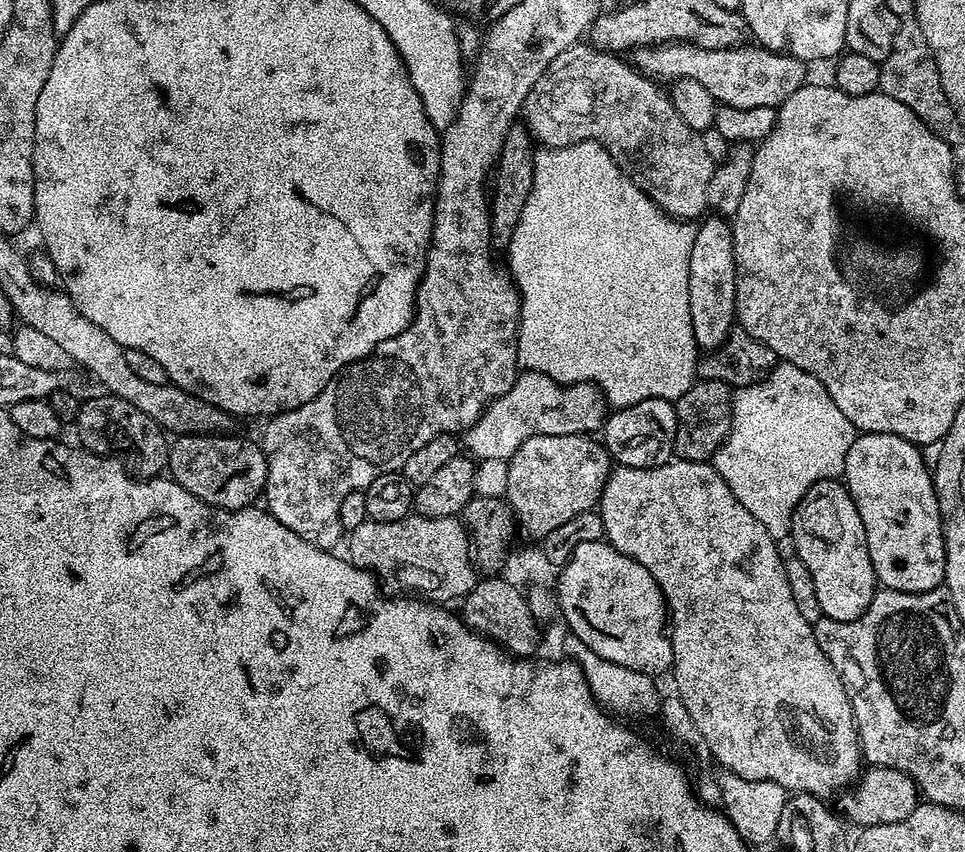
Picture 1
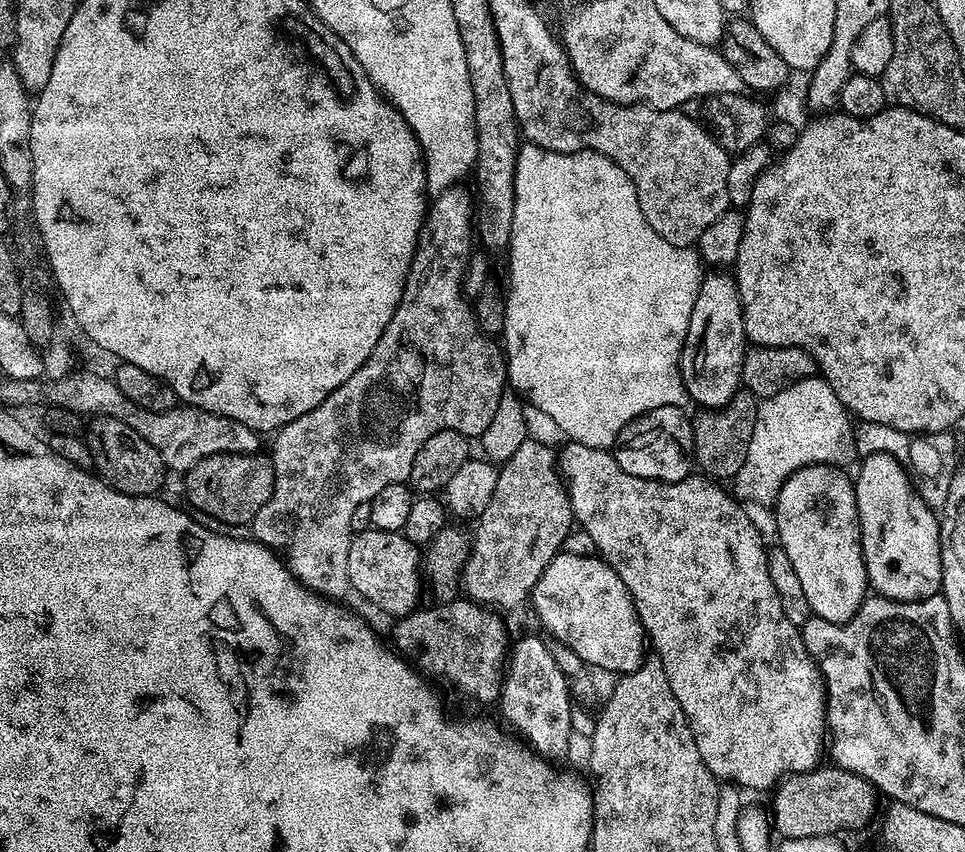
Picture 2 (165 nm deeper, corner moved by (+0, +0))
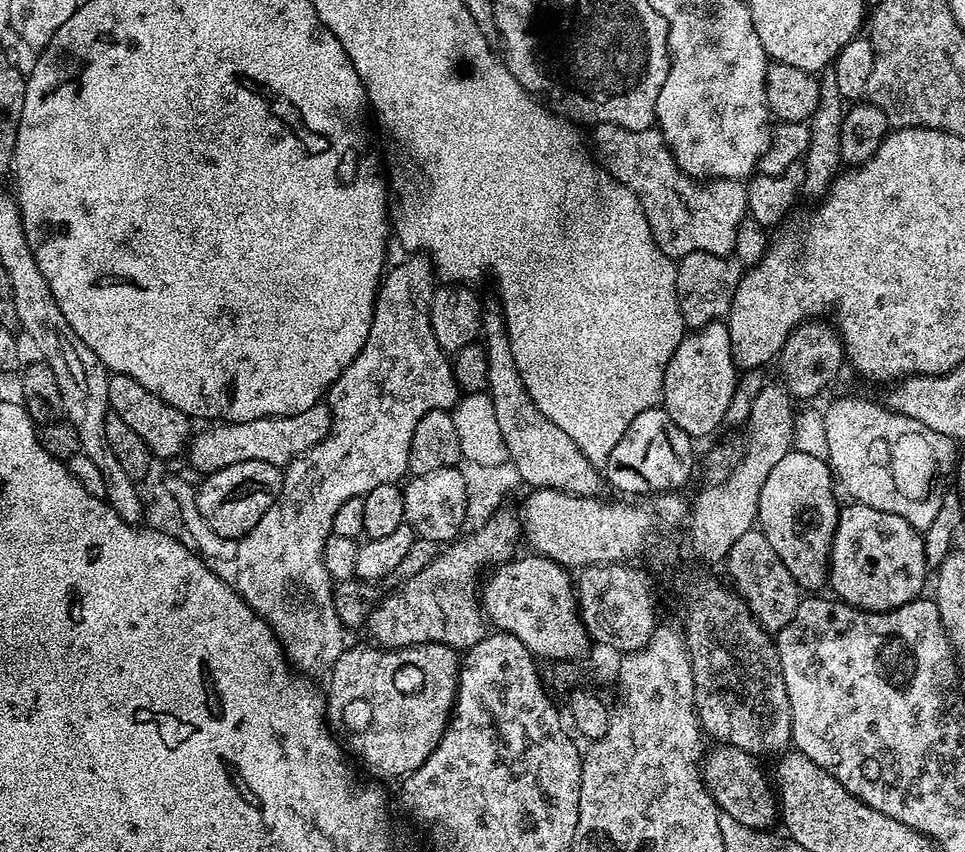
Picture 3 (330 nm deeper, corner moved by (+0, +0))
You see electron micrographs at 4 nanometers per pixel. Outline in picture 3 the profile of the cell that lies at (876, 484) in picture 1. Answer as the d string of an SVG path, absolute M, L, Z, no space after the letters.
M855 502L849 503L840 509L840 520L836 523L836 535L832 537L832 554L830 557L830 588L833 588L835 595L843 600L845 604L851 604L853 608L862 608L866 612L889 612L892 608L901 608L903 604L909 604L910 601L917 599L924 588L924 579L929 579L930 567L927 564L927 558L924 554L924 537L906 518L898 518L898 514L886 514L882 510L874 510L865 504Z

